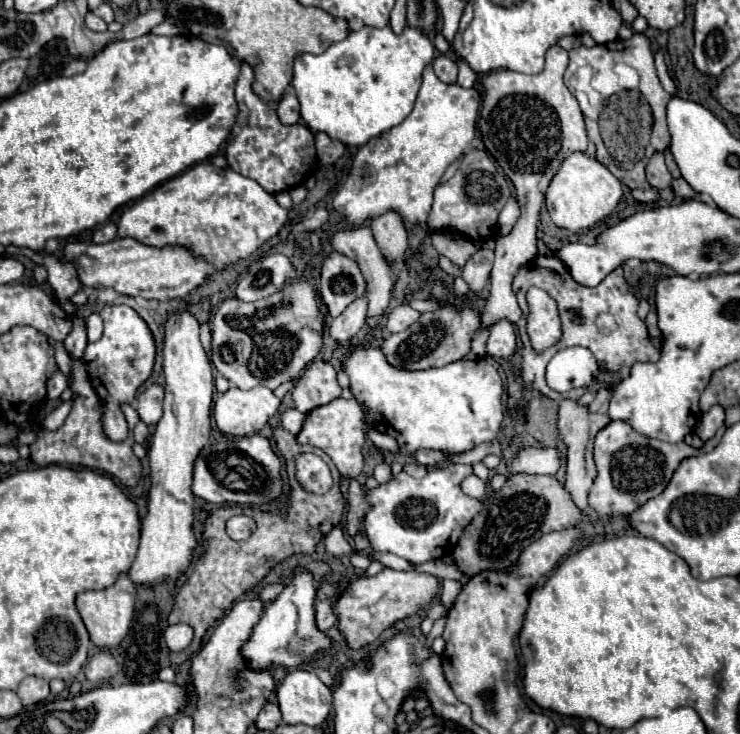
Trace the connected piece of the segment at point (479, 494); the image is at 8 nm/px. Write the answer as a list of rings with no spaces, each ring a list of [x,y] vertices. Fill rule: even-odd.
[[[470,475],[470,477],[466,477],[466,479],[462,481],[462,491],[464,491],[466,495],[470,495],[470,497],[482,501],[482,499],[486,497],[488,485],[486,485],[482,479],[478,479],[476,475]]]

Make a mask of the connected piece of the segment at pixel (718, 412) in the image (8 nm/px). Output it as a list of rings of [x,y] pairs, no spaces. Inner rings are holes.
[[[714,405],[708,413],[702,415],[702,419],[698,421],[694,433],[702,439],[702,441],[708,441],[716,435],[716,431],[724,425],[724,409],[720,405]]]

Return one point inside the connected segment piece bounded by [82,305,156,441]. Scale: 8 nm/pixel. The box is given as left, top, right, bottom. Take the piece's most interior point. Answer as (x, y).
(121, 360)

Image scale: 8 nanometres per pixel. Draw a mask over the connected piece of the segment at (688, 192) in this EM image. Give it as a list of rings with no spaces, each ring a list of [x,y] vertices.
[[[682,177],[672,181],[672,191],[676,197],[682,197],[682,199],[694,199],[696,197],[696,191]]]

